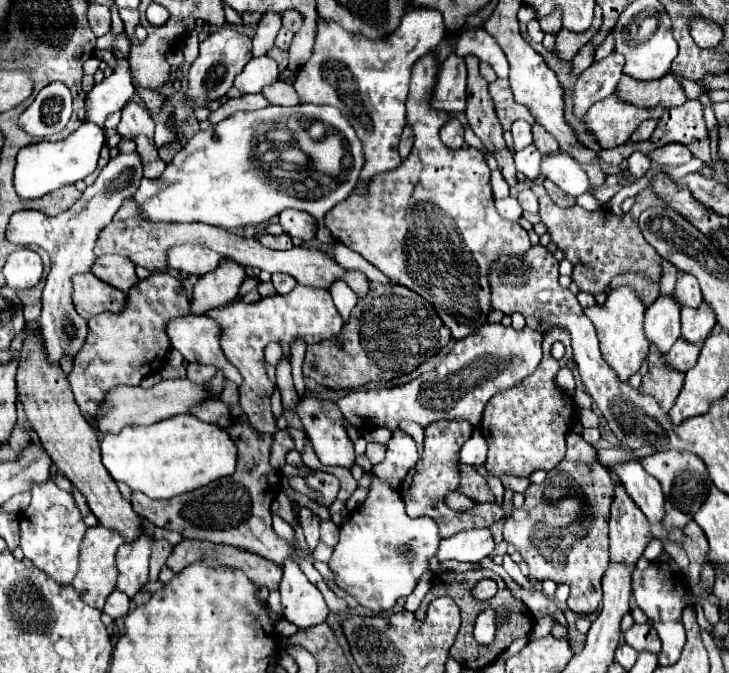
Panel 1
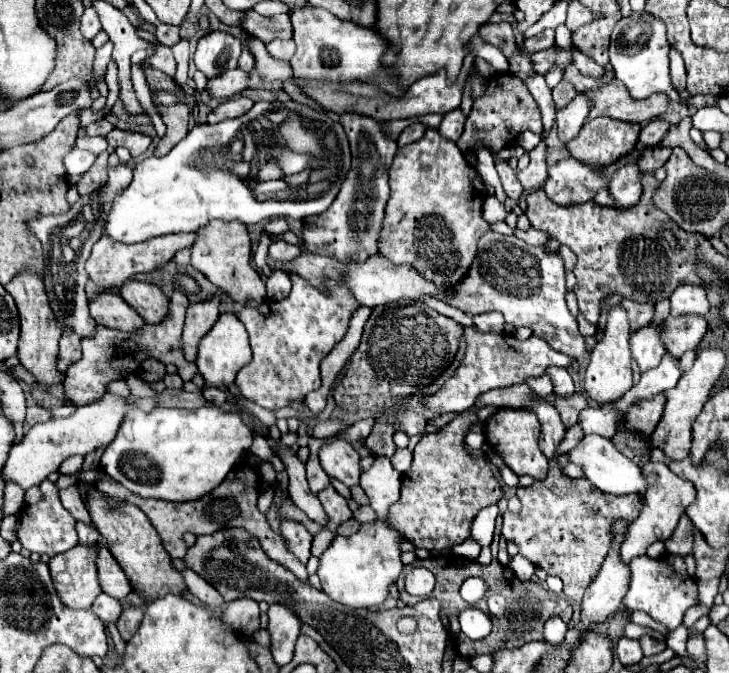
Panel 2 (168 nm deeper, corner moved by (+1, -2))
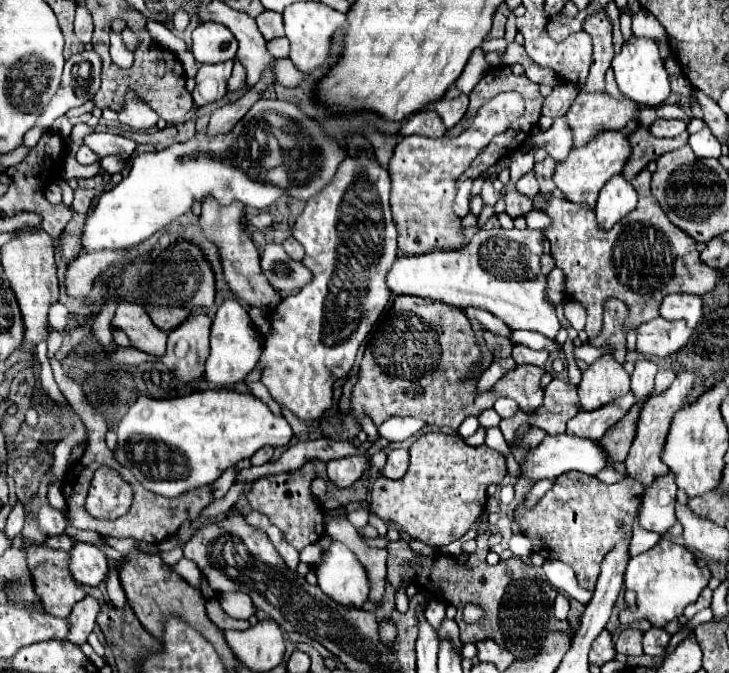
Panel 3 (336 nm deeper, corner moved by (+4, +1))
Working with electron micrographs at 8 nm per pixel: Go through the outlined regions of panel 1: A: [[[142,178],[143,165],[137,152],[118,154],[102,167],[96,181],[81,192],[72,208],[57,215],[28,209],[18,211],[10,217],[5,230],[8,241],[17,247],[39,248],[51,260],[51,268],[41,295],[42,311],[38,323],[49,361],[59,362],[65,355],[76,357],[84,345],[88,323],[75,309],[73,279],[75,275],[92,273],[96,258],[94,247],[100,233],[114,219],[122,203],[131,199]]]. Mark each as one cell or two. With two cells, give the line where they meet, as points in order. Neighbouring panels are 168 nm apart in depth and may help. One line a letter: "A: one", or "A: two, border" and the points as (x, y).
A: one

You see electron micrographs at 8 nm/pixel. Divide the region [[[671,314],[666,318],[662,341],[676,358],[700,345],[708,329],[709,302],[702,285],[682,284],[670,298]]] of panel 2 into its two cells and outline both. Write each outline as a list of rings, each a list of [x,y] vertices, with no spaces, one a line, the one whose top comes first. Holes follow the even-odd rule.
[[[682,284],[678,286],[670,298],[670,316],[684,316],[696,314],[707,317],[709,313],[709,302],[706,290],[702,285]]]
[[[696,314],[669,316],[666,318],[664,328],[662,341],[667,347],[667,353],[680,358],[688,350],[693,350],[700,345],[702,338],[706,336],[708,321],[706,317]]]

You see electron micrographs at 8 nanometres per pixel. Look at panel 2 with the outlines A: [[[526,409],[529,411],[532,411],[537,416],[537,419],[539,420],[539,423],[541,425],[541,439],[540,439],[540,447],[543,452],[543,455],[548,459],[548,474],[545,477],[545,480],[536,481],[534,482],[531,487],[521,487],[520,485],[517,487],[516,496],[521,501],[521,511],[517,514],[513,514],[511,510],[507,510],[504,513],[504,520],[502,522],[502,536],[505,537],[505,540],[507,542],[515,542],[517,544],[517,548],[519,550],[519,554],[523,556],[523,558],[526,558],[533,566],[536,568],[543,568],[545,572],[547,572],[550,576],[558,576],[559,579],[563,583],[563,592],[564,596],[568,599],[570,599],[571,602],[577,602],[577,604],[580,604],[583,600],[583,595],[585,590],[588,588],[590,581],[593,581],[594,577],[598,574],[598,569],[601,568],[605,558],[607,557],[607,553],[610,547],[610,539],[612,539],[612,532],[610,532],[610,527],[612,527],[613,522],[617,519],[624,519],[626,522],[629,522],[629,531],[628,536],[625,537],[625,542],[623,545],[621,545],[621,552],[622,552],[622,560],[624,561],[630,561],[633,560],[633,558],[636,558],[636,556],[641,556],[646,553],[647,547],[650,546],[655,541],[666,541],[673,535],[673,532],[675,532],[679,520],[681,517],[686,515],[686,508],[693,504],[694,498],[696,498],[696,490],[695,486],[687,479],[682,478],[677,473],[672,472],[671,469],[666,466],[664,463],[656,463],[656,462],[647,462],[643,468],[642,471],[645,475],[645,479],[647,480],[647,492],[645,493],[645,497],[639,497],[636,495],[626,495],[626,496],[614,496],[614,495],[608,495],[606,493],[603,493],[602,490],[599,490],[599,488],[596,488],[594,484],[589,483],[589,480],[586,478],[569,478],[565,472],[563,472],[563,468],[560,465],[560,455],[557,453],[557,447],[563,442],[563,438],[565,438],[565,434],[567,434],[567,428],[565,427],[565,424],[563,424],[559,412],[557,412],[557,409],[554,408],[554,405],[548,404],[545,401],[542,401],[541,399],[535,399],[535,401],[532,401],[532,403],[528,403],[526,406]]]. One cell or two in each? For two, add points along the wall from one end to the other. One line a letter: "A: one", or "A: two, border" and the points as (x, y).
A: two, border (644, 497), (640, 514), (629, 523)

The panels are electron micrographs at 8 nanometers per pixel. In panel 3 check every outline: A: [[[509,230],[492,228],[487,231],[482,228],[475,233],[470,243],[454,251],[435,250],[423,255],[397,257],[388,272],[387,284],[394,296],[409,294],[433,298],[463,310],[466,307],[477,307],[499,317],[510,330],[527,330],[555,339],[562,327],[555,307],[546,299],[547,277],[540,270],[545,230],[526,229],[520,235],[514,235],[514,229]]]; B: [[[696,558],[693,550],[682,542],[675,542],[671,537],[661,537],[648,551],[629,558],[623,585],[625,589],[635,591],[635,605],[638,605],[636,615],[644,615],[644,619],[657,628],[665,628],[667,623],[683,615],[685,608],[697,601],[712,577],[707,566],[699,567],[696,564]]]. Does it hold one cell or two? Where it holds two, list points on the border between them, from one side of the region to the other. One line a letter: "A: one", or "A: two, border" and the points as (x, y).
A: one
B: one

